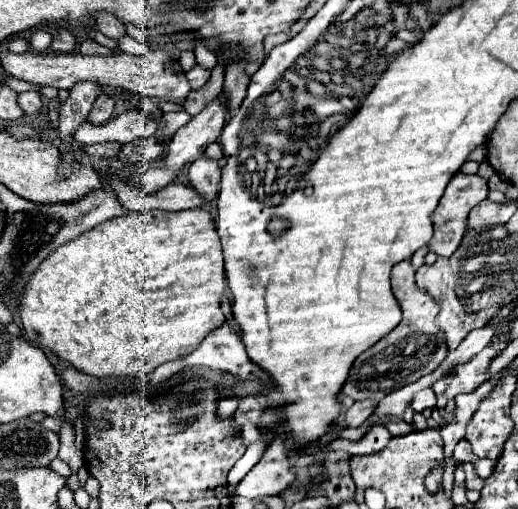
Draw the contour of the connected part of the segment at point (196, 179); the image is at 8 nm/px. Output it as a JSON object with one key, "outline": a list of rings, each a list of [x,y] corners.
{"outline":[[[199,157],[189,167],[189,181],[203,195],[205,201],[213,201],[217,197],[217,193],[219,193],[221,163],[215,161],[215,159]]]}

